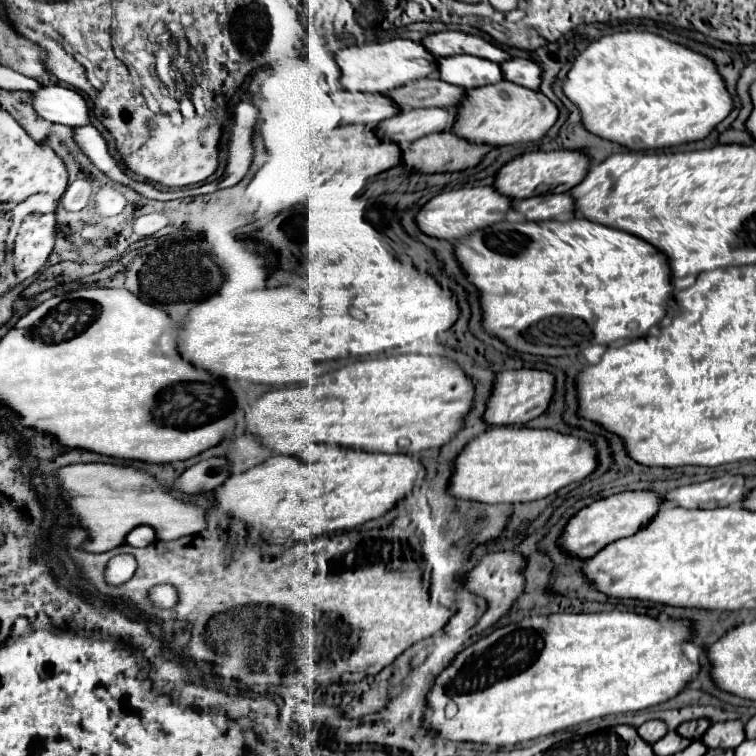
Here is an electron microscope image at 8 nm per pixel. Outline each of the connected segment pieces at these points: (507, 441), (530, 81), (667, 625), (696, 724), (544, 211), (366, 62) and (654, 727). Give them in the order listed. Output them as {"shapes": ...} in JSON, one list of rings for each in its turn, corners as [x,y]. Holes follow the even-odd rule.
{"shapes":[[[[515,426],[487,428],[475,436],[453,460],[447,492],[461,500],[485,504],[517,504],[545,498],[559,488],[585,478],[595,470],[597,452],[589,442],[563,436],[553,430],[529,430]]],[[[511,58],[501,64],[501,70],[503,70],[505,80],[531,88],[531,90],[539,90],[541,68],[535,62],[527,60],[527,58]]],[[[611,610],[611,612],[599,612],[599,614],[551,614],[551,616],[535,616],[535,618],[525,618],[521,622],[513,622],[501,628],[495,628],[489,636],[479,638],[477,642],[473,642],[471,646],[467,646],[465,650],[461,650],[451,664],[433,680],[425,700],[427,700],[427,708],[429,714],[423,716],[425,728],[433,734],[439,736],[443,740],[453,740],[453,742],[473,742],[475,744],[489,744],[489,746],[499,746],[499,748],[507,748],[507,746],[515,746],[515,744],[523,744],[529,740],[535,740],[539,736],[547,736],[559,730],[567,730],[571,726],[589,722],[593,718],[603,718],[609,714],[625,714],[625,712],[637,712],[637,710],[645,710],[649,706],[657,706],[673,696],[677,696],[691,680],[691,674],[695,674],[699,670],[697,664],[691,664],[683,650],[681,650],[681,642],[691,638],[691,622],[687,620],[655,620],[649,616],[641,616],[641,614],[631,614],[631,612],[621,612],[621,610]],[[455,706],[457,712],[453,716],[447,716],[447,708]]],[[[701,718],[701,720],[691,720],[691,722],[683,722],[679,728],[677,728],[677,734],[683,736],[683,738],[689,738],[689,740],[701,740],[701,736],[705,734],[705,730],[709,728],[709,720]]],[[[543,194],[527,200],[515,200],[511,208],[527,220],[555,220],[557,216],[573,214],[573,198],[569,194]]],[[[389,40],[383,44],[365,44],[351,46],[337,56],[341,68],[341,88],[351,92],[361,92],[359,88],[377,88],[381,84],[383,94],[391,88],[399,88],[399,84],[407,84],[411,80],[419,80],[423,76],[433,76],[437,70],[437,58],[423,48],[421,42],[413,40]]],[[[649,720],[643,726],[639,726],[637,732],[647,744],[655,744],[657,740],[661,740],[667,734],[667,726],[661,720]]]]}

